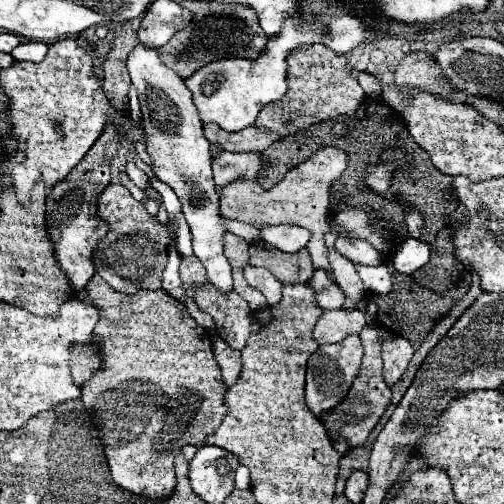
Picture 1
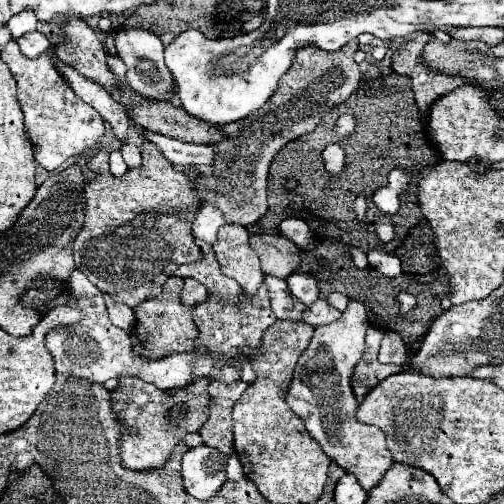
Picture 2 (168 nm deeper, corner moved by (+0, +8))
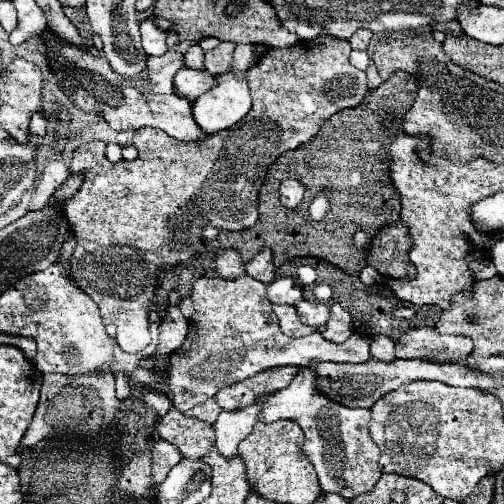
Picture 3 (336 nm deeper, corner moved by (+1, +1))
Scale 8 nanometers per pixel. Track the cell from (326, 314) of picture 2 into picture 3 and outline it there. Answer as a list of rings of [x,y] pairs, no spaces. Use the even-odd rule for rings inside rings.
[[[298,301],[296,305],[296,311],[298,311],[298,317],[302,323],[306,325],[312,325],[312,327],[320,327],[328,321],[328,315],[330,315],[330,309],[324,305],[324,303],[318,303],[318,301]]]

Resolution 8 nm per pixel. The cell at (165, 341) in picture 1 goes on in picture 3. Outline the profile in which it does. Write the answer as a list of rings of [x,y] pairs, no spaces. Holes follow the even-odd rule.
[[[170,307],[166,319],[160,323],[160,343],[154,355],[170,355],[178,349],[188,335],[188,321],[178,307]]]

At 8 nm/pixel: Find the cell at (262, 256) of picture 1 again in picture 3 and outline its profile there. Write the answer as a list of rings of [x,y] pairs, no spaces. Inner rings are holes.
[[[262,249],[258,255],[254,255],[254,259],[246,263],[246,273],[262,283],[270,283],[276,277],[274,265],[272,265],[272,251]]]

